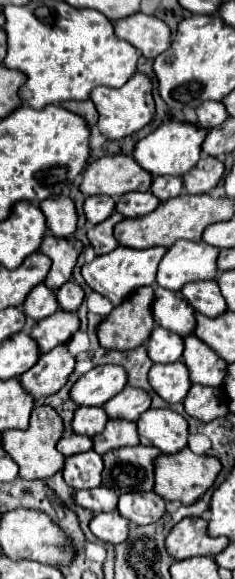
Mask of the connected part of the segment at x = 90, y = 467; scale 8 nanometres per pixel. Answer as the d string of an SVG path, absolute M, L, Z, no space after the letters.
M95 450L69 456L65 460L63 478L69 486L75 490L81 488L97 488L101 484L101 472L103 472L103 460Z

